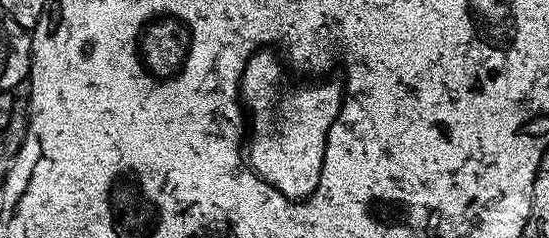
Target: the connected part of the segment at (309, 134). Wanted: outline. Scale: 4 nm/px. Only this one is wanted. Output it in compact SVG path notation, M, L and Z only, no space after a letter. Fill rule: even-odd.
M264 48L252 54L243 69L239 97L242 105L250 113L252 110L259 121L252 126L250 123L245 158L255 175L274 193L275 190L279 193L276 195L287 200L306 200L319 183L327 134L343 107L345 90L335 82L323 82L320 86L291 84L291 94L283 96L282 103L275 98L267 98L275 96L275 84L289 84L288 75L283 73L284 63L277 54L270 52L273 53Z

